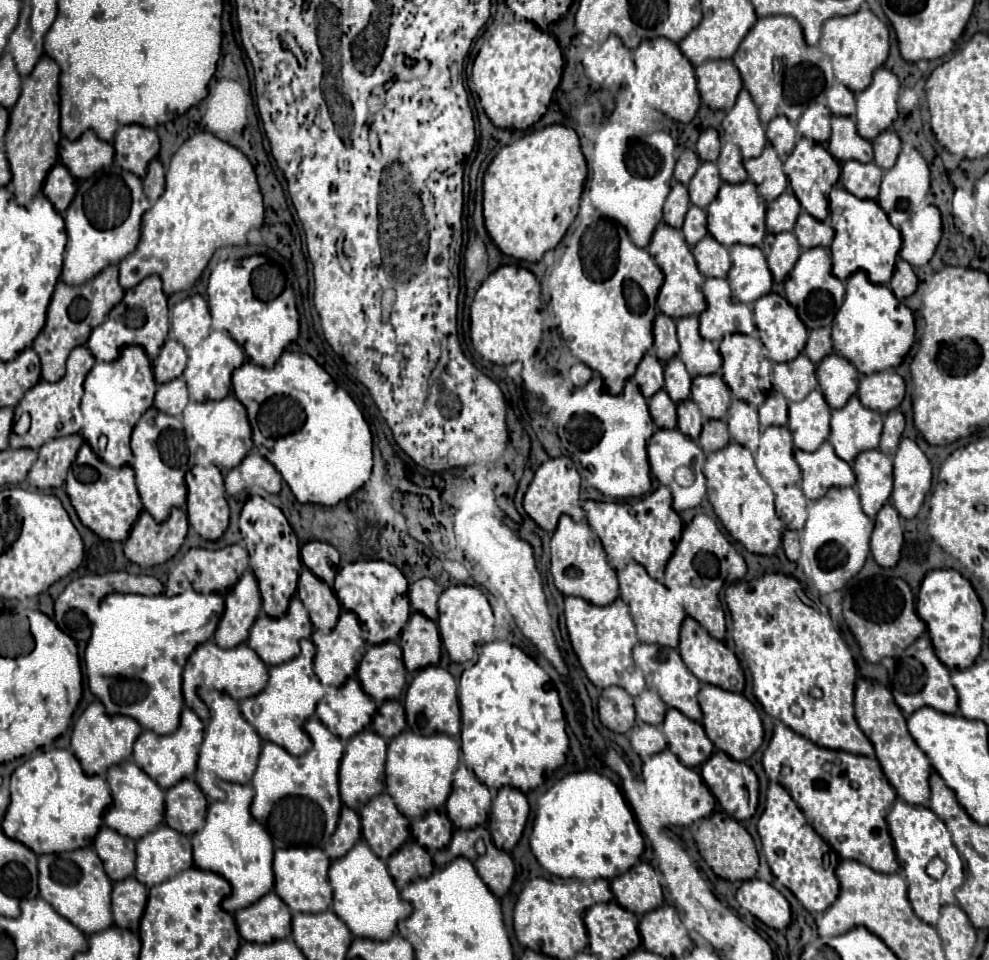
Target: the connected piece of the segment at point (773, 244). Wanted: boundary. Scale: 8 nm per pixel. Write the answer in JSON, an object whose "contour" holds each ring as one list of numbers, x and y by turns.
{"contour":[[792,232,766,234,762,252,768,260,774,280,782,284,784,276,788,276,788,272,792,270,792,264,796,264,796,256,800,256,800,246,796,244,796,236,792,236]]}

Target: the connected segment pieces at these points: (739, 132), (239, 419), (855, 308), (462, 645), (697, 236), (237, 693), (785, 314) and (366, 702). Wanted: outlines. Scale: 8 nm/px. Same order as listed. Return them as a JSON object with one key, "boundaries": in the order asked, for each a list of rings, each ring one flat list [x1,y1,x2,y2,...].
{"boundaries":[[[740,90,734,108,726,114,722,122,722,128,738,144,744,160,760,156,768,142,764,126,758,118,758,110,746,90]],[[226,396,226,398,214,400,214,402,210,402,210,400,208,402,190,402,188,408,184,410,182,422,184,422,186,434,192,436,194,442,198,444,198,448,200,448,198,452,202,454,202,458,206,458,208,462,212,462,224,470,236,468,236,464,240,464,240,460,244,460,244,456,254,446,246,410,234,396]],[[856,272,846,284,846,298,832,324,834,350,848,358,860,374,872,374,902,364,914,342,914,316,888,286,872,284,864,272]],[[458,584,458,586,446,588,440,594,438,612,440,612,440,616,438,616,440,638,454,662,470,660,474,656,474,648,480,644,482,638,486,638,492,632,492,626,494,626,492,608,490,608,486,596,482,594,482,590,476,586]],[[690,206,688,214,686,214,686,220,684,220,684,226,682,226,682,234,684,234,684,238,686,238,686,242,690,246,694,246,696,242,700,242,708,234,706,212,702,208]],[[208,640,208,642,200,644,192,652,192,656,188,658,188,664,184,666,184,674,182,674,182,694,184,694,186,706,192,708,202,720,208,720,210,712,208,712,208,706,198,696,199,688,205,687,224,693,227,692,236,700,244,700,248,696,256,696,256,692,262,692,264,684,268,684,268,666,244,642,234,646,234,648,228,648,228,650,220,648,214,640]],[[770,292,768,296,762,296,760,300,756,300,752,310,754,310,754,322,756,322,758,338,766,346,766,350,774,362,790,362,804,350,808,330,804,328,802,320,796,316,796,310,784,300,784,296]],[[346,680,338,688,328,688,316,714,330,732,340,740,350,740,354,734,366,730,376,712,376,702,360,688,358,680]]]}

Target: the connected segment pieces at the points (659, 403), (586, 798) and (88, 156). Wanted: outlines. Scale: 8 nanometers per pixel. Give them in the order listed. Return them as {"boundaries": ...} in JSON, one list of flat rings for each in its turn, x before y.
{"boundaries":[[[666,390,656,392,650,400,648,400,648,408,652,414,652,420,658,428,676,428,678,416,676,416,676,404,670,400,670,396,666,394]],[[581,771,558,780,538,800,530,850,544,870,562,880,616,878,632,868,644,840,620,790,602,774]],[[84,132,78,140,62,138,60,142,60,160,76,178,94,176,100,168,112,164,112,158,112,144,92,132]]]}

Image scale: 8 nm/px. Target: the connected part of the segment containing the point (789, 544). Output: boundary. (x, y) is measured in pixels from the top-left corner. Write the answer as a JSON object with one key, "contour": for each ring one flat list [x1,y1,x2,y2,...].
{"contour":[[784,530,782,534,782,548,786,552,788,560,798,560,800,556,800,542,798,542,798,534,794,530]]}

